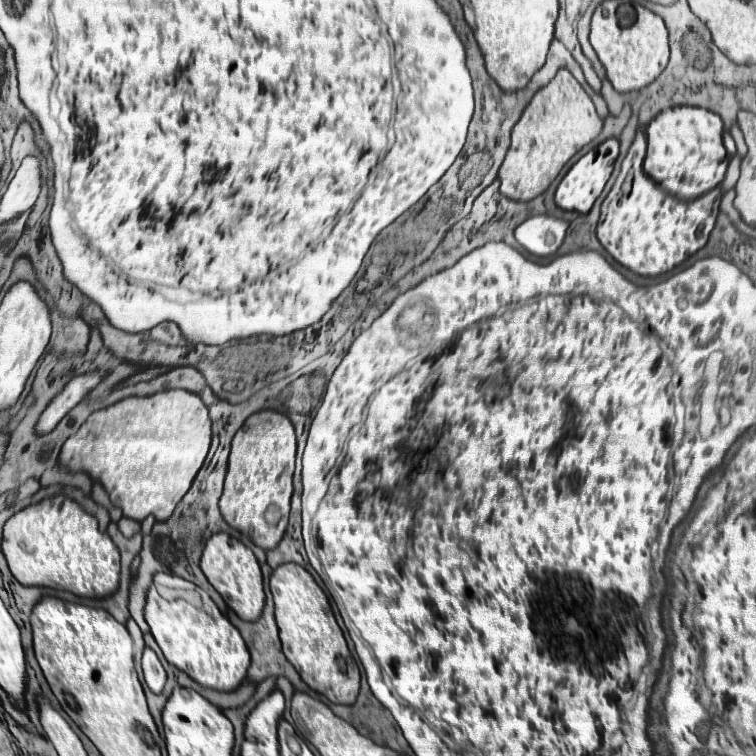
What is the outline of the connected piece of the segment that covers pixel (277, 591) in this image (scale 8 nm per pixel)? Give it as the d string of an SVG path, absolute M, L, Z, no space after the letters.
M281 564L271 574L275 600L275 620L287 660L295 666L303 682L327 696L333 704L355 704L359 694L359 668L347 648L345 636L333 616L331 604L313 576L297 564Z

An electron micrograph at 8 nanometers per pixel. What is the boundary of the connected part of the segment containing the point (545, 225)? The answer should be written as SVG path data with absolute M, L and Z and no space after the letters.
M539 214L521 222L515 228L515 238L529 254L545 258L559 250L559 246L563 244L567 226L569 224L559 218Z

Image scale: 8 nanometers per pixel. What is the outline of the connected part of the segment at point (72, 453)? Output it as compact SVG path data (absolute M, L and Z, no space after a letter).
M167 390L147 398L131 396L109 408L93 412L77 430L77 434L73 434L63 444L59 464L67 464L67 468L73 472L83 470L93 480L101 482L111 502L123 510L123 516L141 522L145 516L153 514L157 522L165 522L171 518L175 506L191 488L191 482L209 452L209 444L211 418L203 400L187 390Z

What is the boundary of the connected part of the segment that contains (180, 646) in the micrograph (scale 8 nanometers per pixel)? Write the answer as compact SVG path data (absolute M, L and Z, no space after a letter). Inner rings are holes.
M157 574L147 592L145 620L151 628L153 638L163 650L165 660L183 670L203 688L211 688L217 692L233 692L245 682L251 664L249 650L239 630L219 612L217 604L203 588L175 574ZM185 594L199 594L199 606L187 600Z

